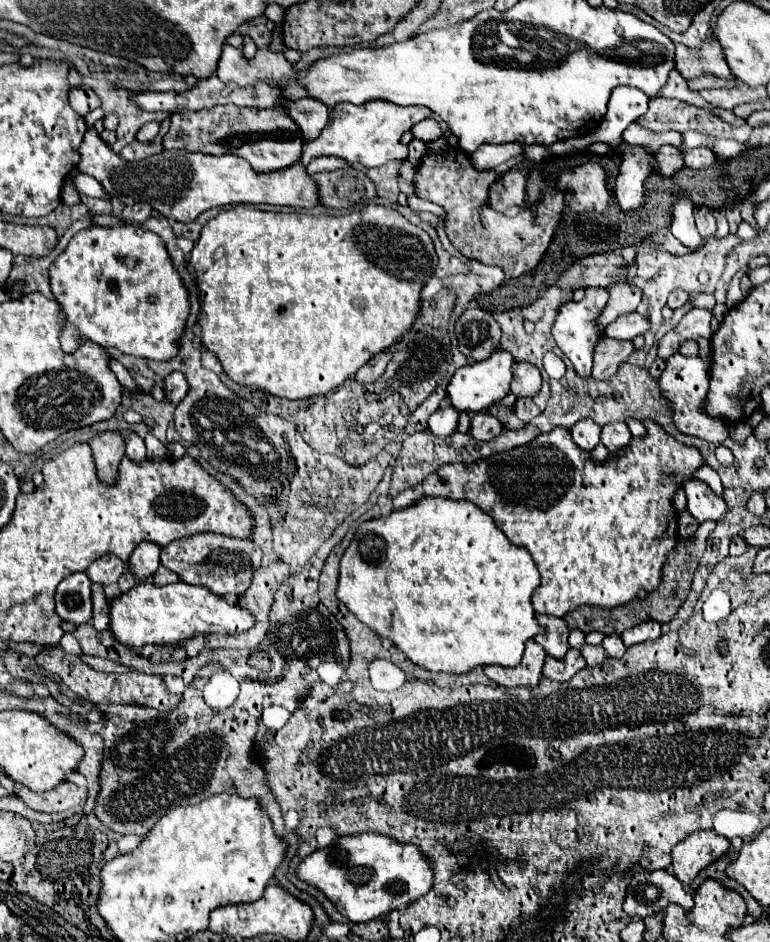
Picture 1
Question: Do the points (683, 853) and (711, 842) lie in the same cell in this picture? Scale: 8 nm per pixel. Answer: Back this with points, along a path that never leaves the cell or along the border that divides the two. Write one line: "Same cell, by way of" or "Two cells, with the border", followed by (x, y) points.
Same cell, by way of (690, 852)

